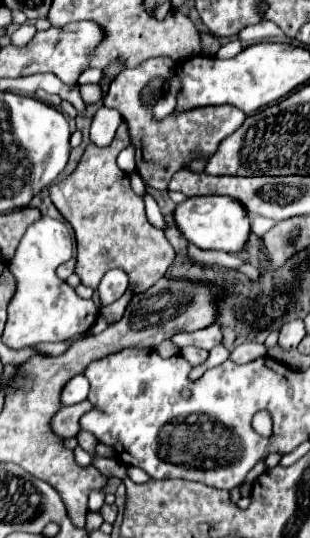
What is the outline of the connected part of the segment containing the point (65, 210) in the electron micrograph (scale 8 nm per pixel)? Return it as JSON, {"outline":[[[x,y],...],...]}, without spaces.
{"outline":[[[121,123],[113,143],[109,147],[93,147],[93,145],[89,145],[85,149],[77,169],[67,179],[51,185],[49,187],[49,195],[51,195],[53,205],[71,223],[71,227],[75,231],[75,239],[77,239],[77,267],[75,267],[75,273],[81,277],[81,283],[91,287],[91,289],[97,289],[97,285],[99,285],[101,277],[105,275],[105,271],[109,271],[113,267],[119,267],[119,269],[127,271],[129,279],[139,285],[137,293],[141,293],[141,291],[149,289],[153,283],[157,283],[165,275],[167,267],[175,259],[175,251],[169,245],[169,241],[165,239],[165,231],[153,227],[147,221],[145,211],[143,211],[143,199],[133,193],[131,183],[129,183],[129,175],[123,173],[115,163],[115,157],[127,145],[129,145],[127,125]]]}

